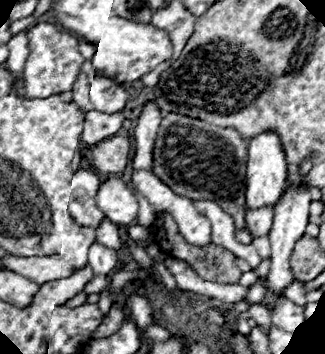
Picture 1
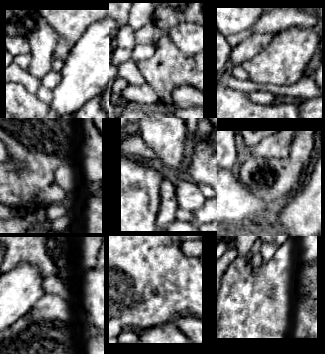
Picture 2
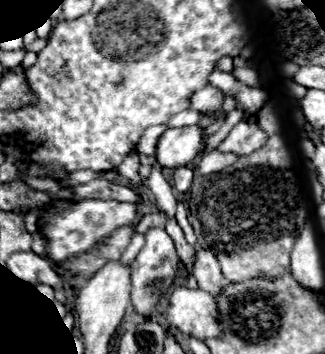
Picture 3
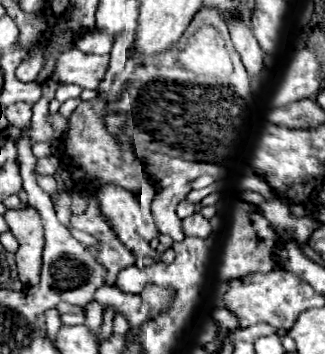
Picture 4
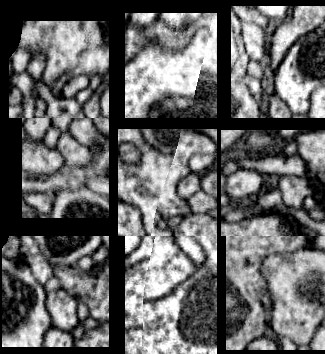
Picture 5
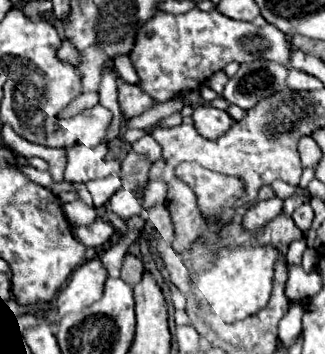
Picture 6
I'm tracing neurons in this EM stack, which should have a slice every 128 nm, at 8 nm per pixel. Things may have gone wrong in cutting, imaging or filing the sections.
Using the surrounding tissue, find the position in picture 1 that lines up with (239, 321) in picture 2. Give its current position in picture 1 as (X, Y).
(65, 329)

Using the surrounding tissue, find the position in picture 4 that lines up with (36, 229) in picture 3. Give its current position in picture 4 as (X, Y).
(322, 171)

